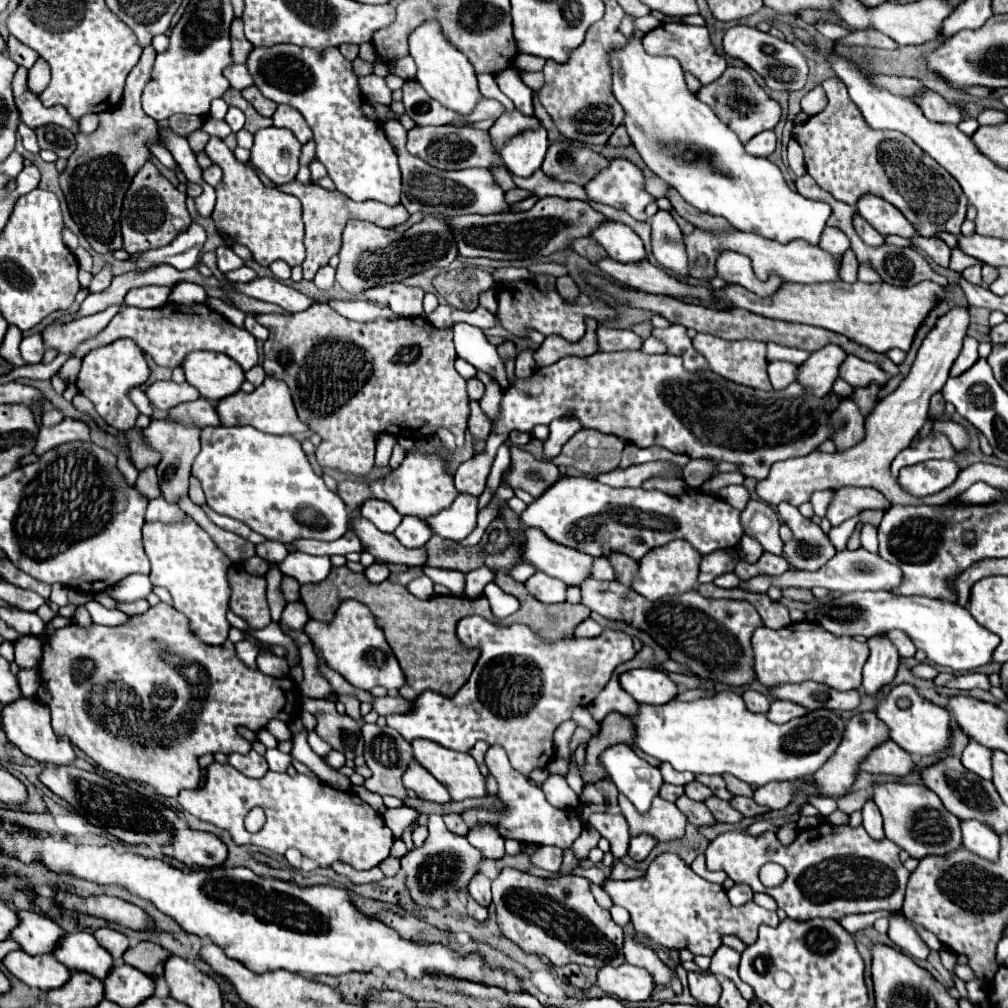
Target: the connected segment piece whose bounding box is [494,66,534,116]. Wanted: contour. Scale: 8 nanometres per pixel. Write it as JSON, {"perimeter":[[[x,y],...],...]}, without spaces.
{"perimeter":[[[510,66],[510,70],[502,70],[502,74],[494,74],[494,80],[498,88],[514,102],[516,110],[520,110],[526,116],[534,116],[532,108],[534,92],[520,80],[516,66]]]}

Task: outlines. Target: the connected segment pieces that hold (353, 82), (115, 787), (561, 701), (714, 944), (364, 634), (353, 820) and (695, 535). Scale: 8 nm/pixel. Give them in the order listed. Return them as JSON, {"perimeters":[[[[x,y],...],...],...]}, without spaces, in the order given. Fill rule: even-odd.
{"perimeters":[[[[294,44],[254,48],[246,66],[256,88],[266,98],[290,104],[306,118],[314,134],[316,158],[326,166],[338,192],[356,202],[378,200],[388,206],[400,204],[402,178],[398,154],[388,142],[382,126],[362,112],[364,96],[360,96],[358,76],[352,70],[352,62],[346,60],[338,48],[328,48],[324,52]]],[[[56,766],[44,768],[38,776],[40,782],[52,790],[56,796],[66,800],[78,814],[82,814],[90,824],[104,828],[124,844],[148,844],[156,842],[166,846],[172,840],[172,824],[164,820],[164,806],[156,800],[150,800],[124,784],[114,784],[108,778],[102,778],[94,772],[80,770],[76,766]]],[[[466,616],[458,622],[458,638],[470,648],[480,648],[480,658],[474,666],[470,680],[450,698],[436,692],[422,692],[416,698],[416,708],[408,714],[390,714],[386,724],[398,730],[408,742],[414,738],[428,738],[444,748],[456,752],[470,752],[478,740],[486,744],[500,744],[512,762],[512,766],[528,776],[534,768],[546,768],[554,758],[554,730],[572,718],[574,706],[588,706],[604,690],[616,666],[632,660],[632,640],[624,632],[604,630],[598,638],[564,638],[556,642],[544,642],[524,624],[494,624],[482,616]]],[[[660,854],[642,878],[616,882],[608,880],[604,890],[614,904],[624,906],[634,922],[638,936],[648,936],[658,946],[674,950],[690,950],[692,954],[714,956],[722,946],[722,936],[734,934],[748,946],[756,942],[760,924],[778,926],[776,912],[764,910],[754,902],[732,906],[722,884],[708,882],[694,874],[694,870],[676,854]]],[[[346,600],[334,614],[330,624],[322,624],[318,620],[310,620],[304,628],[314,646],[322,652],[326,664],[346,678],[358,690],[372,690],[374,686],[382,686],[386,690],[400,690],[406,684],[406,676],[390,650],[384,632],[376,626],[370,610],[354,600]]],[[[214,762],[208,768],[206,786],[182,790],[178,794],[178,804],[192,816],[230,832],[238,846],[254,844],[276,854],[296,848],[320,866],[346,862],[356,870],[370,870],[388,858],[394,842],[394,834],[384,824],[382,816],[368,808],[356,794],[336,790],[306,774],[288,776],[286,772],[270,770],[264,778],[252,780],[230,764]],[[254,806],[266,812],[266,824],[260,832],[250,834],[244,828],[244,818]]],[[[564,476],[554,486],[536,498],[522,514],[520,522],[526,528],[542,530],[552,542],[570,546],[592,558],[612,552],[626,554],[640,562],[652,548],[664,546],[676,538],[690,542],[702,556],[716,550],[738,546],[744,536],[740,512],[718,496],[702,490],[686,490],[680,496],[668,496],[658,490],[642,488],[612,488],[594,478]]]]}

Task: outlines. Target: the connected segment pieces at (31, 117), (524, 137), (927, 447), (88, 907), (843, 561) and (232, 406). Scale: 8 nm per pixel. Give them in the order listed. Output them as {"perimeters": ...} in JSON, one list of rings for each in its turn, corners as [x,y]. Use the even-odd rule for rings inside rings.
{"perimeters":[[[[18,68],[14,74],[14,80],[12,80],[12,94],[14,94],[14,102],[20,112],[20,120],[26,126],[30,126],[32,130],[46,126],[46,124],[56,124],[56,126],[62,126],[66,130],[72,130],[72,134],[76,134],[78,120],[70,118],[70,114],[66,110],[62,110],[62,106],[54,106],[54,108],[42,106],[38,96],[34,96],[28,90],[26,74],[28,72],[24,68]]],[[[540,126],[538,130],[520,132],[512,140],[508,140],[500,155],[512,174],[528,178],[534,170],[542,166],[546,150],[548,150],[546,128]]],[[[930,432],[928,436],[924,438],[918,438],[912,446],[904,448],[892,462],[890,466],[890,472],[894,474],[894,478],[898,476],[900,468],[904,466],[912,466],[912,464],[918,464],[918,462],[926,462],[926,460],[932,460],[932,458],[942,458],[942,460],[950,460],[954,458],[956,450],[954,446],[950,444],[950,440],[940,434],[940,432]]],[[[64,892],[54,894],[54,898],[60,906],[64,906],[68,910],[86,912],[86,914],[96,916],[96,918],[106,918],[110,922],[122,924],[122,926],[132,928],[132,930],[144,930],[144,928],[152,926],[150,916],[142,908],[138,908],[130,902],[118,900],[118,898],[110,898],[110,896],[78,898],[78,896],[64,894]]],[[[864,548],[860,550],[842,550],[838,552],[826,566],[822,566],[820,570],[816,572],[786,572],[782,576],[754,576],[746,582],[740,582],[740,588],[742,590],[748,590],[748,592],[768,592],[770,586],[776,586],[776,588],[826,588],[830,592],[856,592],[856,590],[892,590],[896,588],[898,584],[902,582],[902,572],[898,570],[896,564],[890,564],[886,562],[882,556],[878,554],[872,554]]],[[[266,376],[264,384],[258,386],[252,394],[236,392],[234,396],[220,400],[216,404],[216,410],[218,410],[218,416],[224,426],[250,424],[250,426],[258,428],[260,432],[268,432],[268,434],[300,434],[300,432],[308,430],[308,426],[304,422],[300,422],[300,418],[296,414],[296,408],[294,408],[286,382],[270,378],[270,376]]]]}

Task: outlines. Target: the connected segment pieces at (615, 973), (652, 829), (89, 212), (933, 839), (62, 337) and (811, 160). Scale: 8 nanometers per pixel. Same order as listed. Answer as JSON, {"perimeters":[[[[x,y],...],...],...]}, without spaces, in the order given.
{"perimeters":[[[[624,962],[622,966],[604,966],[598,972],[598,988],[602,988],[606,994],[616,996],[626,1002],[642,1002],[648,1000],[656,988],[654,978],[646,974],[646,970],[630,966]]],[[[620,794],[620,808],[624,818],[630,824],[630,834],[638,836],[638,834],[650,834],[656,836],[658,842],[668,842],[668,840],[676,840],[684,836],[684,828],[686,828],[686,816],[676,808],[676,804],[666,802],[664,798],[654,798],[650,810],[646,814],[640,814],[638,810],[634,810],[634,804]]],[[[146,46],[140,62],[132,68],[124,88],[124,104],[118,110],[100,114],[100,126],[92,134],[76,134],[76,152],[68,158],[66,170],[60,174],[60,188],[66,196],[70,214],[78,224],[92,250],[98,254],[112,254],[122,248],[120,232],[120,206],[134,174],[152,158],[146,142],[158,142],[156,122],[146,116],[140,104],[144,86],[150,80],[156,50]]],[[[902,782],[874,784],[872,800],[884,818],[886,838],[898,844],[902,850],[906,850],[912,858],[920,860],[932,854],[944,856],[950,850],[956,850],[958,846],[962,846],[960,820],[954,814],[950,814],[940,802],[940,798],[926,786],[902,784]]],[[[124,304],[110,306],[108,310],[104,310],[100,314],[86,316],[86,318],[74,320],[70,324],[54,322],[54,324],[46,326],[46,330],[42,332],[44,344],[46,344],[46,348],[56,348],[60,354],[70,354],[82,340],[88,340],[88,338],[96,336],[98,332],[102,332],[110,324],[114,314],[118,314],[118,310],[122,310],[122,308],[124,308]]],[[[838,78],[826,80],[822,88],[828,96],[824,112],[808,118],[802,126],[794,126],[792,132],[792,138],[804,150],[808,174],[816,184],[836,200],[852,206],[860,196],[876,194],[894,204],[922,236],[934,236],[942,230],[958,234],[968,206],[958,182],[908,136],[894,130],[870,128]]]]}

